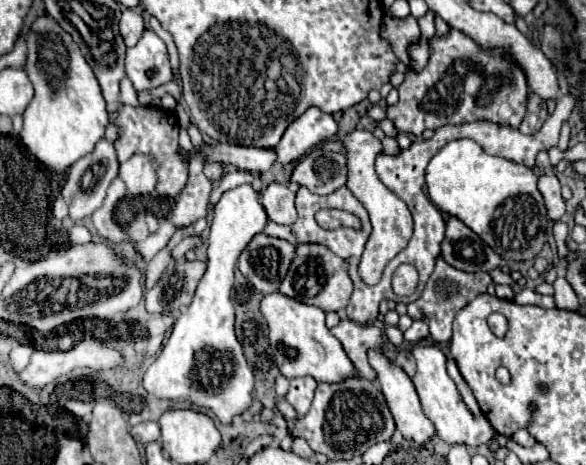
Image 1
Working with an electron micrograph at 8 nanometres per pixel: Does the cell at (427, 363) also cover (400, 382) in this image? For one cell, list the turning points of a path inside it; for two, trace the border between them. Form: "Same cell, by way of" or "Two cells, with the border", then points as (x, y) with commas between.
Two cells, with the border (412, 378), (424, 415), (434, 424), (437, 435)

